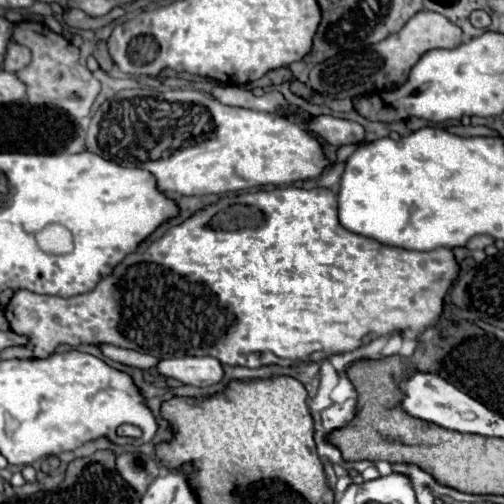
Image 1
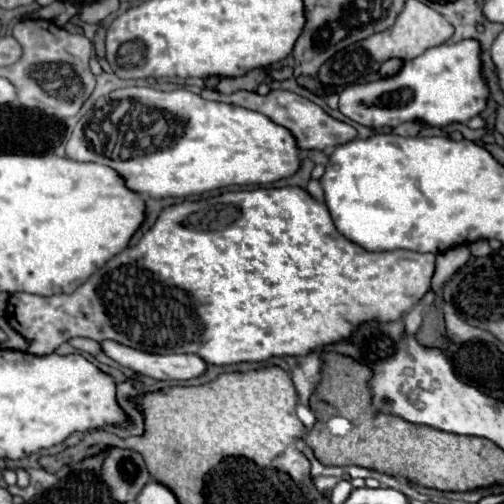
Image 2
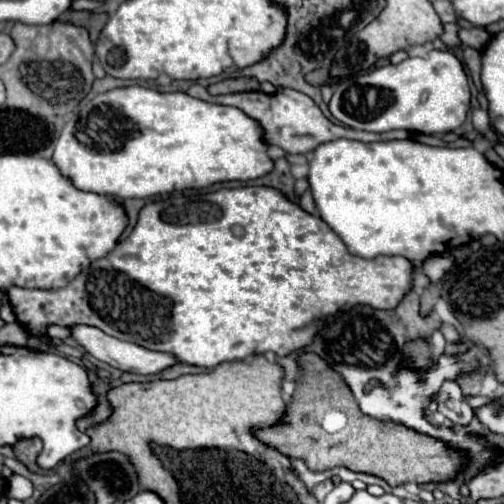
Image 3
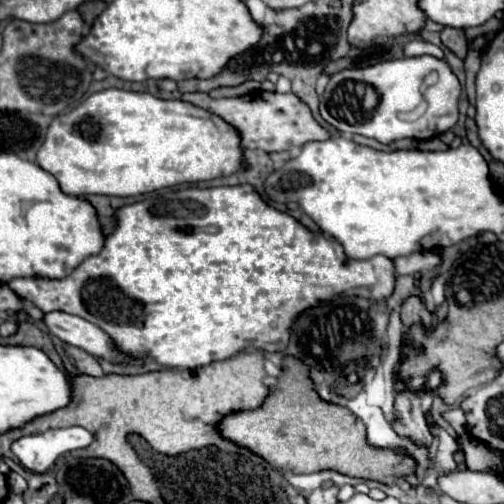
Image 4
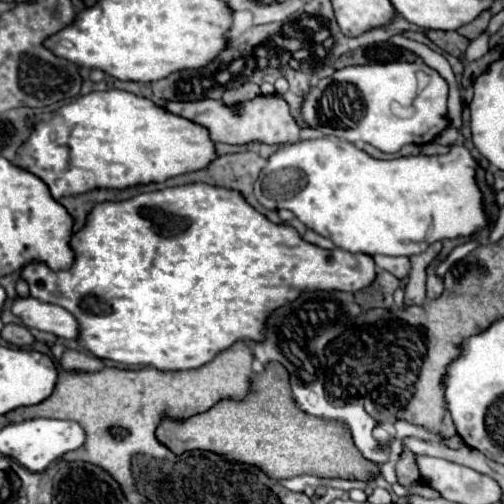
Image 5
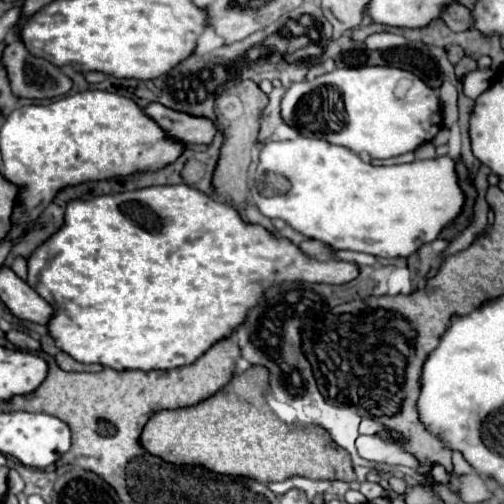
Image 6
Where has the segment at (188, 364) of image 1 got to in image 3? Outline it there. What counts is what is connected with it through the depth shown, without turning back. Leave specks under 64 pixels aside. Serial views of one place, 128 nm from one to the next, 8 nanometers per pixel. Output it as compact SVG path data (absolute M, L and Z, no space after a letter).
M74 326L70 332L72 338L82 344L96 360L106 362L122 372L160 374L162 370L178 364L176 356L168 356L166 352L152 352L138 344L118 340L92 326Z

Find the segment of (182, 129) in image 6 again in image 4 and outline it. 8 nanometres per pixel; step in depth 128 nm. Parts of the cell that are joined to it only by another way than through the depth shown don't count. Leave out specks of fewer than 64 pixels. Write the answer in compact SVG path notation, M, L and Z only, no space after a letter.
M260 90L260 92L252 92L238 98L210 98L206 92L190 92L190 94L182 94L182 100L192 102L212 114L222 116L226 122L234 124L240 130L244 148L280 152L280 150L292 150L294 146L302 148L304 144L312 140L330 138L330 132L314 120L308 104L302 102L294 92L278 94L278 92Z

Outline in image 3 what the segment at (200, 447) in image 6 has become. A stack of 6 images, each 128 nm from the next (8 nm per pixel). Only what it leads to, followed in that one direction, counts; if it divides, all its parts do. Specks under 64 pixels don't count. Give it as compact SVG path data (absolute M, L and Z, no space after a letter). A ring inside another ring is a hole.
M304 352L298 356L302 368L302 378L296 382L296 392L292 404L288 406L282 426L272 426L258 432L258 438L280 450L290 458L300 458L310 470L326 470L336 466L346 466L354 472L366 472L384 478L390 486L400 484L428 484L428 482L448 482L468 464L468 454L462 450L448 448L442 440L432 440L432 436L420 436L404 424L392 424L392 420L376 420L364 416L350 394L348 386L338 372L332 372L320 356L314 352ZM342 392L342 394L340 394ZM320 394L320 396L318 396ZM328 406L336 406L348 414L348 426L338 434L326 434L320 426L322 414Z

